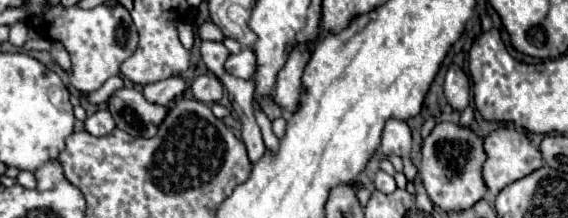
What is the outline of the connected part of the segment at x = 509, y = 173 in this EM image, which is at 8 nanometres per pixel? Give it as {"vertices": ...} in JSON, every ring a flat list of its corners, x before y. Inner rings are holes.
{"vertices":[[499,126,493,132,489,132,485,138,485,152,487,152,487,162,483,166,483,180,493,194,501,192,511,182,521,180,521,178,529,176,533,170,539,170,543,166,539,148,533,146,531,140,525,136,525,132,521,132,517,128]]}

